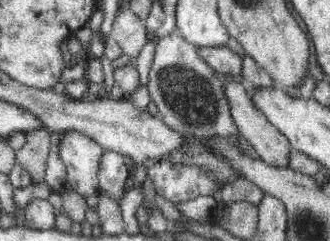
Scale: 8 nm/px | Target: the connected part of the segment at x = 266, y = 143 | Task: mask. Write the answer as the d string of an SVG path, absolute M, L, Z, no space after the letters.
M226 78L224 94L226 94L228 103L230 103L230 114L232 114L236 130L256 150L256 153L261 156L261 160L274 166L288 168L292 147L290 147L287 137L282 135L278 129L275 129L274 125L271 125L270 121L264 116L264 113L253 105L253 101L251 101L253 97L251 97L251 93L245 85L239 79Z

